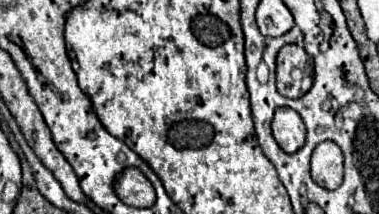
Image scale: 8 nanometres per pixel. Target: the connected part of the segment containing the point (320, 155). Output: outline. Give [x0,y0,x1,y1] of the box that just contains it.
[312,141,344,189]

